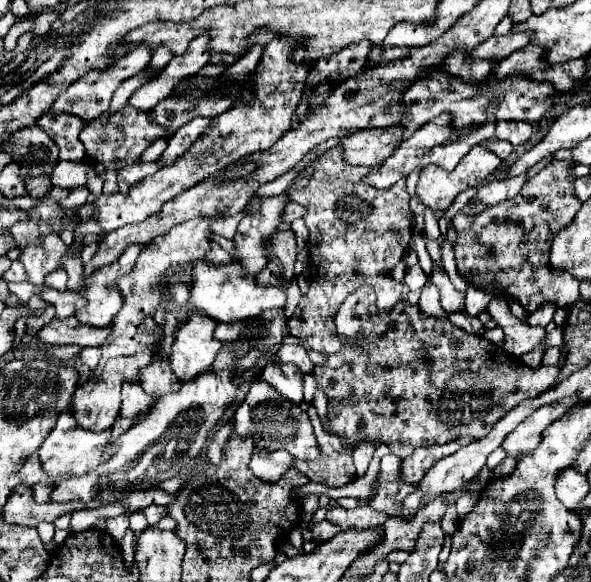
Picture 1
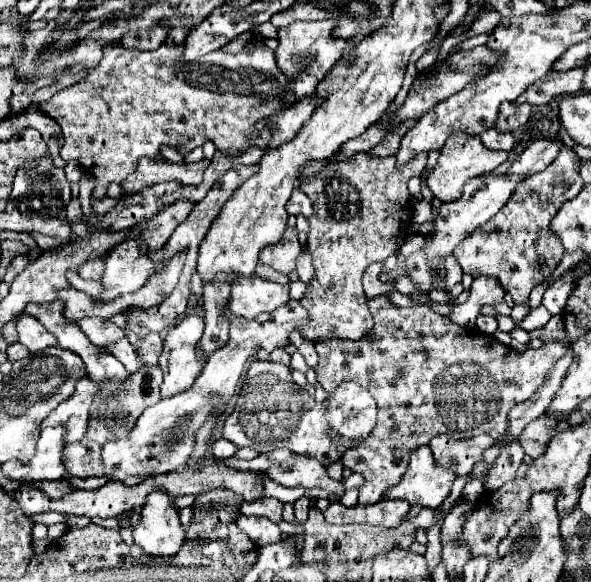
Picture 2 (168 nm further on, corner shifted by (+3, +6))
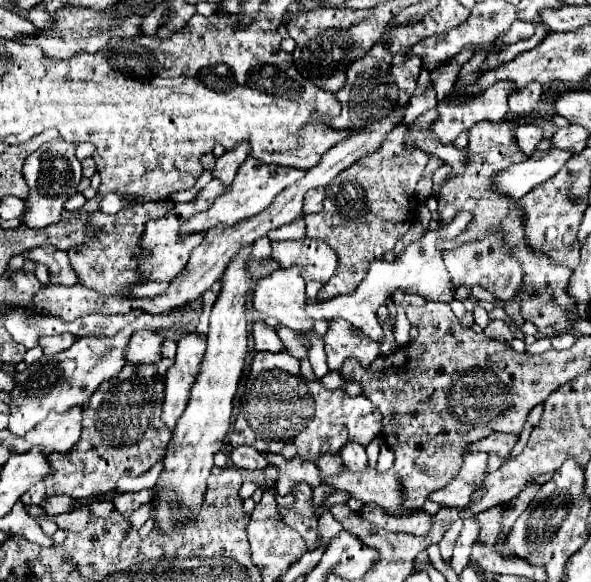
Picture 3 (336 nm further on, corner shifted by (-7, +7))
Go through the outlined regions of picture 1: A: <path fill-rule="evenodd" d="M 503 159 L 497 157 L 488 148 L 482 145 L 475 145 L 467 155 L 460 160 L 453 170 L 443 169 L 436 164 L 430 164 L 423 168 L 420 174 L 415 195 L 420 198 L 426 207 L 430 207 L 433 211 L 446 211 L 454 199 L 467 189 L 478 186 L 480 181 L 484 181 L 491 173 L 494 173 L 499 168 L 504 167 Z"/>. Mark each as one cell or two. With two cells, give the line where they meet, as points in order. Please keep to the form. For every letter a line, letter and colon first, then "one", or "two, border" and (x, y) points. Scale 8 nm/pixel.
A: one

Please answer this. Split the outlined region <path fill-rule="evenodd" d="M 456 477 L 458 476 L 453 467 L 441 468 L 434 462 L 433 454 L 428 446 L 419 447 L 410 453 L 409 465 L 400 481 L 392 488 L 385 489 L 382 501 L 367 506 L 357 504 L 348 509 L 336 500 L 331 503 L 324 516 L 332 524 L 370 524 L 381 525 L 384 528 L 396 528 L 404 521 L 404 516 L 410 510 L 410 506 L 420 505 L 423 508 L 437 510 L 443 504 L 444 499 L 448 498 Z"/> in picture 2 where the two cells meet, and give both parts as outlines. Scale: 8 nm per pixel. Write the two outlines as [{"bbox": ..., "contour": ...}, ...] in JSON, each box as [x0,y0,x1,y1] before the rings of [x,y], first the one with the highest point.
[{"bbox":[382,446,458,510],"contour":[[[428,446],[419,447],[410,453],[409,465],[404,476],[401,476],[400,481],[392,488],[385,489],[382,500],[403,500],[410,506],[420,505],[423,508],[437,510],[443,504],[444,499],[448,498],[456,477],[458,476],[453,467],[441,468],[434,462],[433,454]]]},{"bbox":[324,500,410,528],"contour":[[[336,500],[331,503],[324,516],[332,524],[370,524],[396,528],[404,521],[409,510],[410,504],[403,500],[382,500],[367,506],[357,504],[349,509]]]}]

